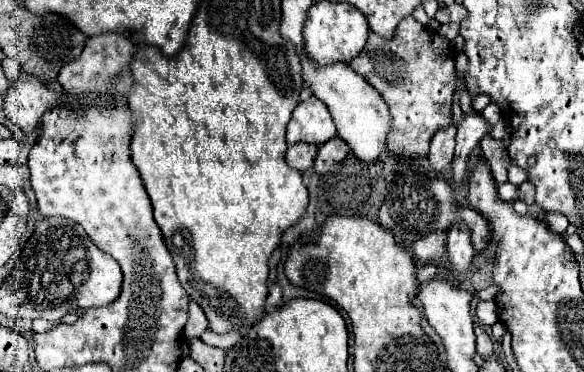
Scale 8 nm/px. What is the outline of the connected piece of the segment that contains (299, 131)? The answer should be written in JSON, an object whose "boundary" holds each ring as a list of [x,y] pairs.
{"boundary":[[[315,96],[299,102],[293,110],[291,122],[287,124],[287,144],[311,142],[319,146],[335,138],[335,134],[335,122],[331,120],[327,106]]]}

